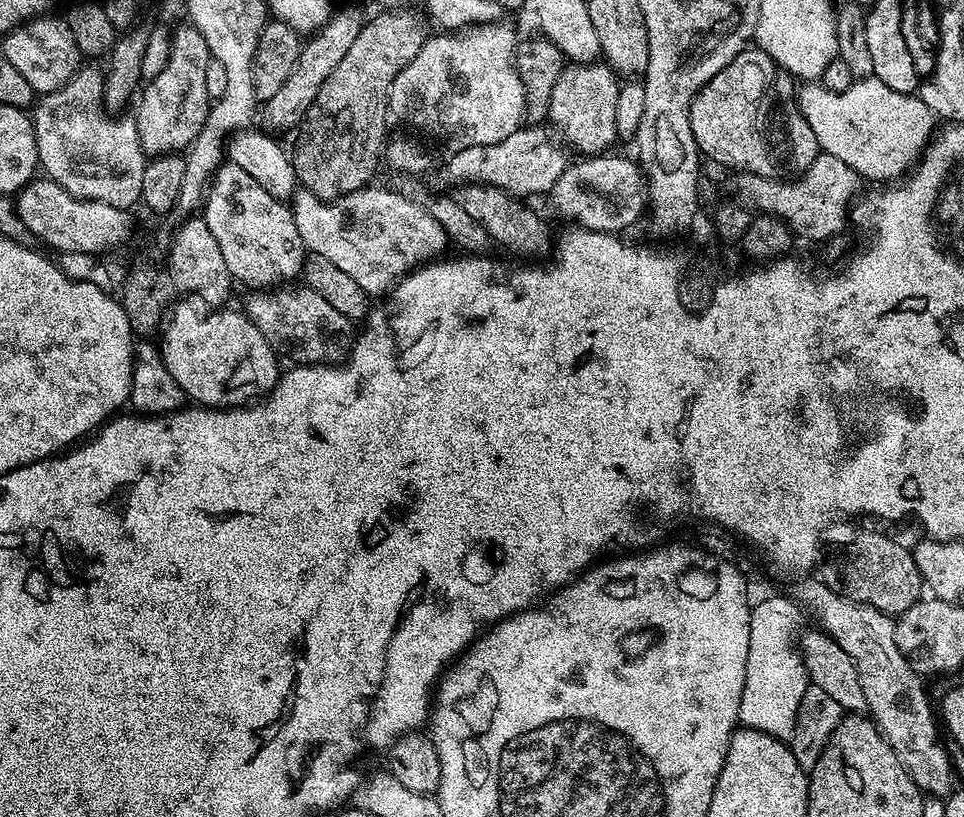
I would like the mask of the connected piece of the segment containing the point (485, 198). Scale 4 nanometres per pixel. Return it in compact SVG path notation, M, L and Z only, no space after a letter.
M465 184L457 187L451 193L451 198L486 230L492 242L509 248L516 256L540 256L547 248L549 251L553 243L554 232L552 236L547 222L534 209L527 208L523 199L505 192L502 188L490 188L487 184Z

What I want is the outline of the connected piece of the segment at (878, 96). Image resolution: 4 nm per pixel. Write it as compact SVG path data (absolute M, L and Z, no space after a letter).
M873 75L853 79L851 86L841 92L826 90L826 86L819 82L801 83L796 94L796 104L806 118L810 130L814 130L819 151L840 158L860 178L869 176L872 180L880 180L876 182L892 182L903 177L919 161L938 124L937 117L928 109L926 102L920 100L919 95L890 90L886 82Z

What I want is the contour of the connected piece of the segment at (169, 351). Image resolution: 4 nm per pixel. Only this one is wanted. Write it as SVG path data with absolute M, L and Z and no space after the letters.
M191 299L181 300L173 303L167 314L158 347L160 357L166 362L166 370L170 370L174 382L182 386L185 397L205 408L238 408L271 392L280 380L282 367L280 368L281 361L276 349L270 346L262 330L258 330L258 326L254 326L254 322L250 322L243 311L236 309L235 312L232 306L220 306L215 310L205 311L199 303Z

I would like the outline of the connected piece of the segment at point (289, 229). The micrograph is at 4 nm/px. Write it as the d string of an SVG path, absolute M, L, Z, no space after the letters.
M229 162L220 165L206 189L202 215L206 226L210 226L210 234L214 234L218 246L222 246L222 258L226 258L226 266L233 281L240 283L241 280L249 284L247 287L252 290L268 290L301 275L306 249L298 234L298 226L294 226L291 207L285 201L276 200L268 194L241 167Z

